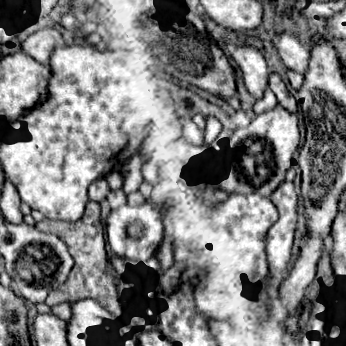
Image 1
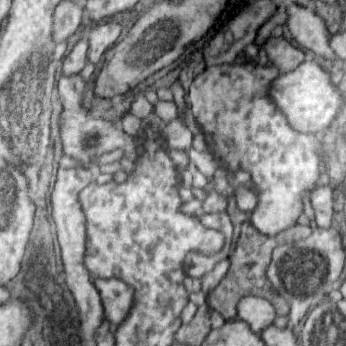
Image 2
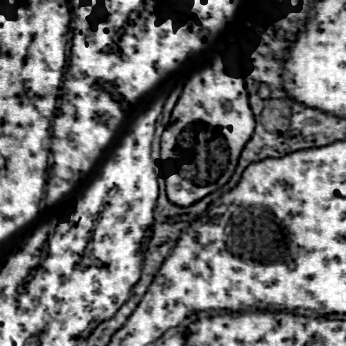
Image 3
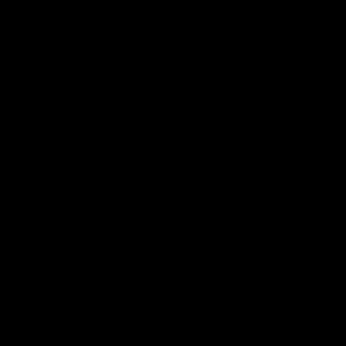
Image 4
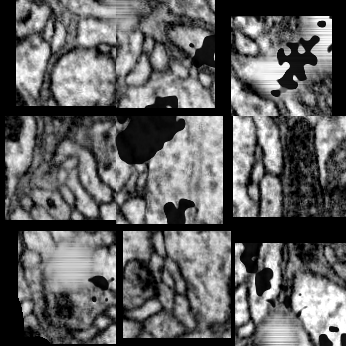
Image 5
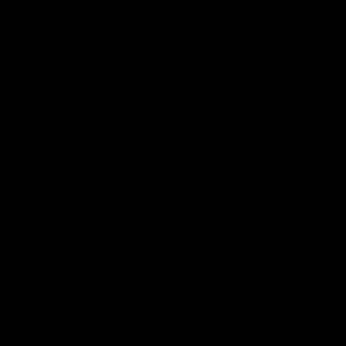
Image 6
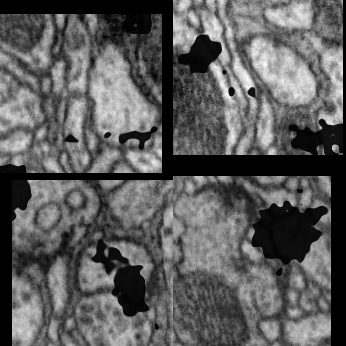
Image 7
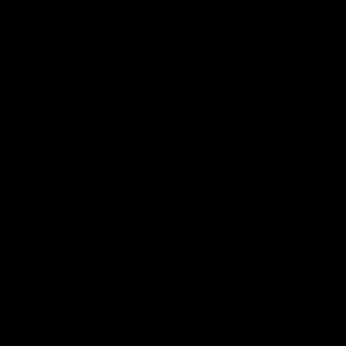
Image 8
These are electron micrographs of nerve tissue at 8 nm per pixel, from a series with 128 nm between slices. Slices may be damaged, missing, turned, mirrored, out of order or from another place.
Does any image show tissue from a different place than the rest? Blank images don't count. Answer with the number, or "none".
3

